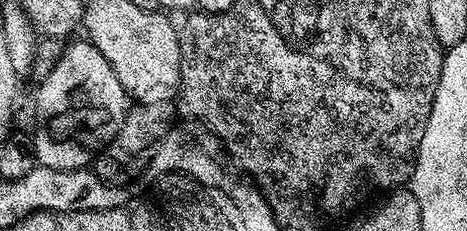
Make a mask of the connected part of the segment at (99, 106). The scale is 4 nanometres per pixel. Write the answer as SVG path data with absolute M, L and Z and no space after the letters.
M74 39L69 42L62 50L62 58L56 63L56 67L52 67L52 71L37 86L38 88L38 130L32 133L32 146L34 156L39 166L48 169L81 169L89 166L95 160L94 148L98 144L108 143L122 128L122 124L126 122L126 114L128 112L128 94L124 91L124 87L120 83L120 79L116 79L116 71L112 71L112 67L108 63L108 59L104 59L104 55L100 55L100 51L89 39Z

